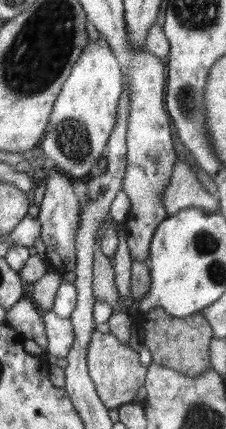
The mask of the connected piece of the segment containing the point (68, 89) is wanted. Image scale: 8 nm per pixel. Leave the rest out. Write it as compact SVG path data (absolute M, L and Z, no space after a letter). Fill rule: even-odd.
M100 36L94 42L89 40L63 83L41 139L41 150L54 161L55 170L62 169L81 178L96 171L96 161L101 157L117 122L123 84L120 64L106 38Z

